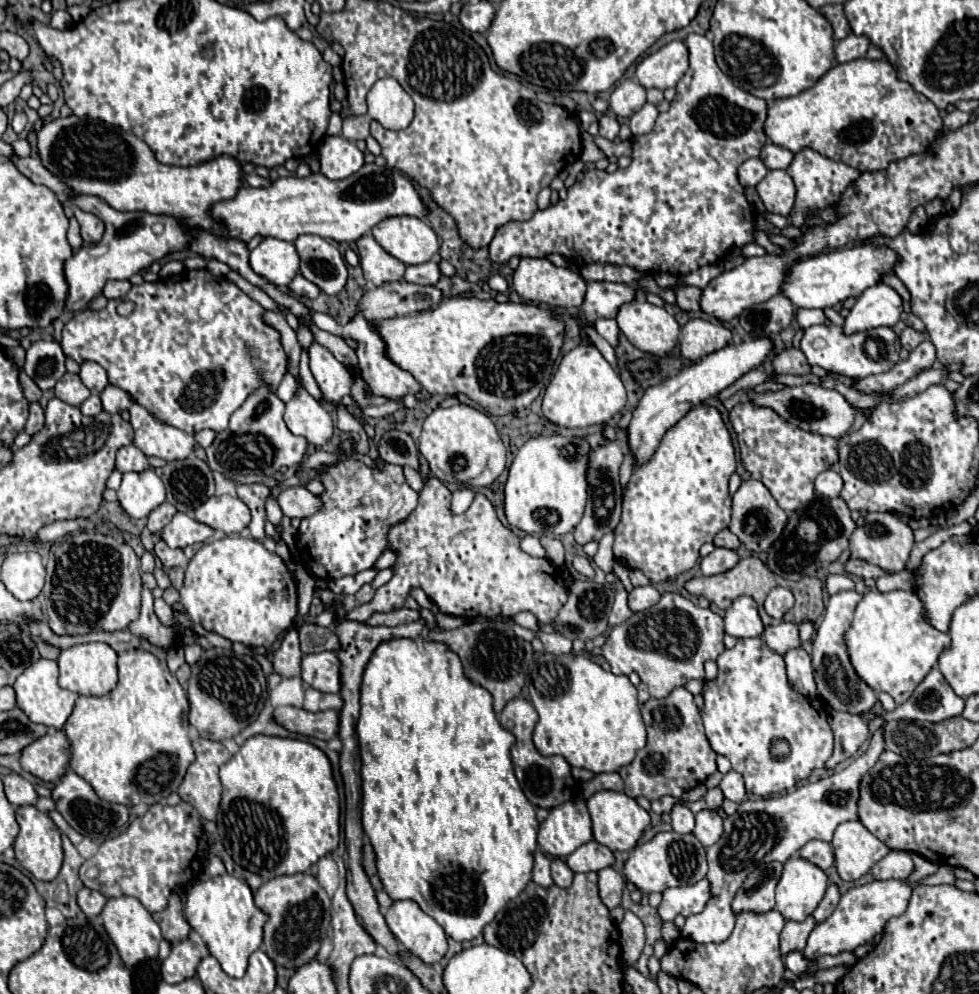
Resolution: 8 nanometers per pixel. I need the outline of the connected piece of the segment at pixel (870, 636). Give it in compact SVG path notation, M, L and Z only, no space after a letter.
M866 592L856 606L854 620L844 634L850 664L858 678L876 694L886 692L896 704L904 704L936 666L940 654L950 648L950 636L930 628L922 620L922 602L914 592Z

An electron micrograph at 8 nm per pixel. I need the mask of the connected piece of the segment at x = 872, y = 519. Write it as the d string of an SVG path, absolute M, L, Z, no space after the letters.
M876 512L868 514L862 518L862 524L850 536L852 556L880 566L882 570L886 570L886 574L896 574L906 568L912 546L914 546L914 536L910 526L904 524L894 514L876 514Z

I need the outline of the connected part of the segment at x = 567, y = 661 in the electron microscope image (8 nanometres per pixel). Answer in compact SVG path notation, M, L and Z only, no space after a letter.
M542 652L534 658L530 666L530 702L538 712L538 724L534 728L534 746L544 756L564 756L570 766L586 768L594 774L618 772L622 766L630 764L640 748L646 746L646 728L640 716L636 688L630 684L628 676L614 676L602 670L598 664L588 660L584 654L548 654Z

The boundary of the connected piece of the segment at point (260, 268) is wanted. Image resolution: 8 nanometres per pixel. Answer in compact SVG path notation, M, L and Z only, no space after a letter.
M264 238L250 252L250 266L276 286L288 286L300 274L300 256L296 246L278 238Z

